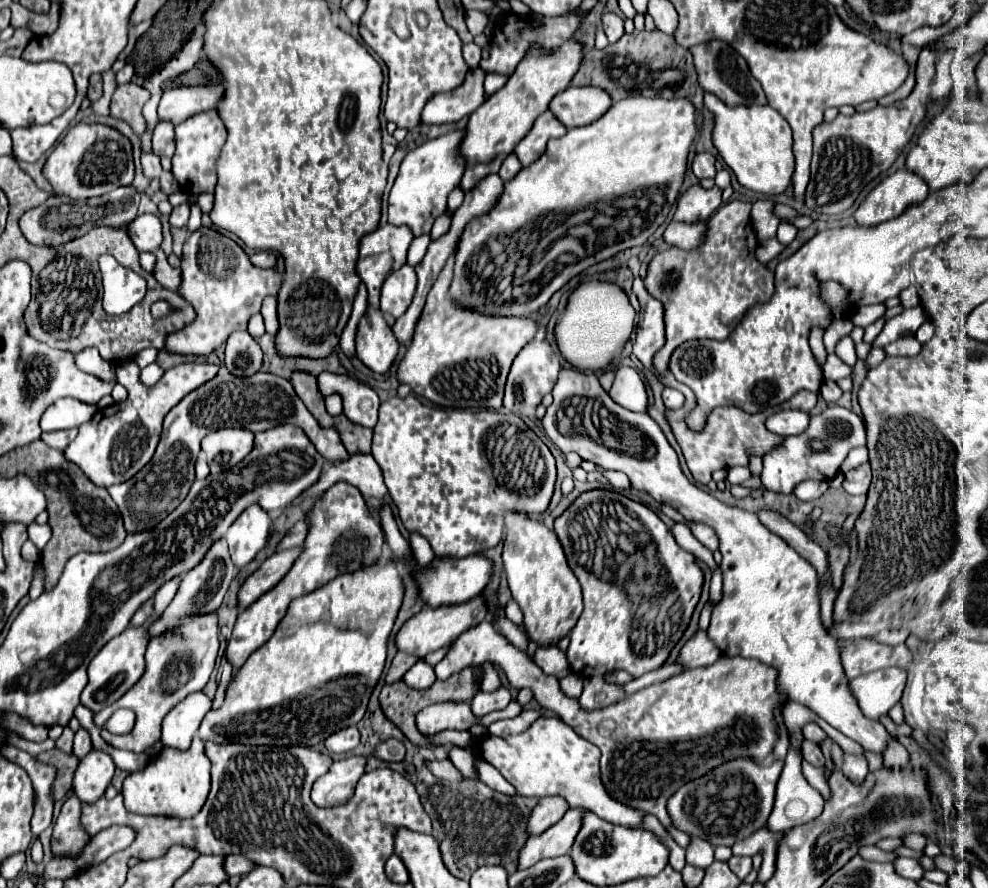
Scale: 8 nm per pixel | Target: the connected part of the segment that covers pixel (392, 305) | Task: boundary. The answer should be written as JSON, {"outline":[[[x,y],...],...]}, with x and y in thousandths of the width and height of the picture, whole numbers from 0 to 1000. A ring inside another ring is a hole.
{"outline":[[[408,298],[404,305],[396,307],[386,325],[386,350],[396,352],[398,357],[408,355],[416,343],[420,332],[422,310],[416,298]]]}

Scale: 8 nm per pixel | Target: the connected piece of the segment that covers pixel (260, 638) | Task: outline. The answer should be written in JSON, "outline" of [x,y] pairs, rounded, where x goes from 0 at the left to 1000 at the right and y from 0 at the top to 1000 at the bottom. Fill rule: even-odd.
{"outline":[[[341,544],[337,546],[317,571],[313,580],[313,602],[309,607],[309,620],[305,627],[299,632],[290,650],[276,661],[276,666],[270,666],[266,672],[262,672],[258,679],[254,679],[250,686],[246,686],[240,695],[240,702],[236,706],[236,715],[230,726],[230,744],[236,751],[236,758],[246,751],[250,740],[262,731],[274,715],[278,713],[282,699],[290,690],[290,684],[297,675],[311,670],[329,657],[337,654],[345,645],[357,645],[359,641],[365,641],[371,634],[380,634],[386,627],[386,618],[390,611],[390,602],[386,591],[376,582],[376,575],[371,573],[363,551],[355,548],[353,544]],[[353,611],[365,611],[367,625],[347,625],[353,623]]]}

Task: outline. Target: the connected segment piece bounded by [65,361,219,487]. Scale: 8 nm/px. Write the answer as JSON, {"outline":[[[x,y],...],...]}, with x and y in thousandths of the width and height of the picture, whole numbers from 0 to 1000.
{"outline":[[[137,407],[118,411],[118,429],[131,440],[131,447],[124,454],[114,454],[106,461],[98,461],[94,472],[80,481],[80,490],[66,506],[66,515],[80,524],[86,535],[102,548],[112,548],[116,544],[133,539],[143,526],[153,519],[161,499],[167,467],[173,463],[173,458],[177,458],[177,454],[181,454],[181,449],[185,449],[185,445],[191,445],[197,436],[214,429],[220,422],[222,411],[203,407],[183,409],[167,418],[161,431],[153,436],[145,436],[145,431],[141,431],[141,418],[143,416]]]}

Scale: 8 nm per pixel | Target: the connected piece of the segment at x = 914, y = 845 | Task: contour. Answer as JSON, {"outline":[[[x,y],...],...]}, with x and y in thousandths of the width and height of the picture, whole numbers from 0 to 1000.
{"outline":[[[928,938],[918,940],[914,947],[916,947],[918,954],[922,954],[922,956],[926,956],[926,958],[930,958],[930,961],[932,961],[932,958],[936,956],[936,952],[938,952],[938,945],[936,945],[934,940],[928,940]]]}

